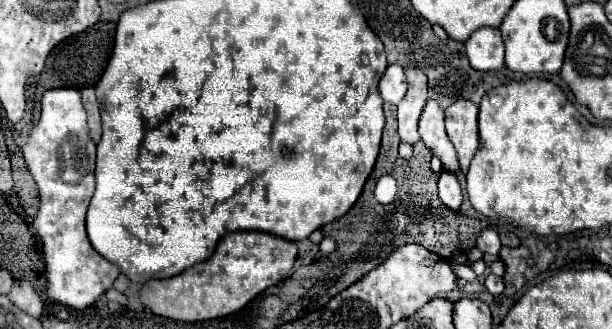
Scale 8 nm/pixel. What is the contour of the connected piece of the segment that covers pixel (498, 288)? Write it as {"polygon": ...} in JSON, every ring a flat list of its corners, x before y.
{"polygon":[[489,274,489,276,485,278,485,288,487,288,489,294,499,296,499,294,503,292,503,280,501,280,499,276,495,276,495,274]]}

